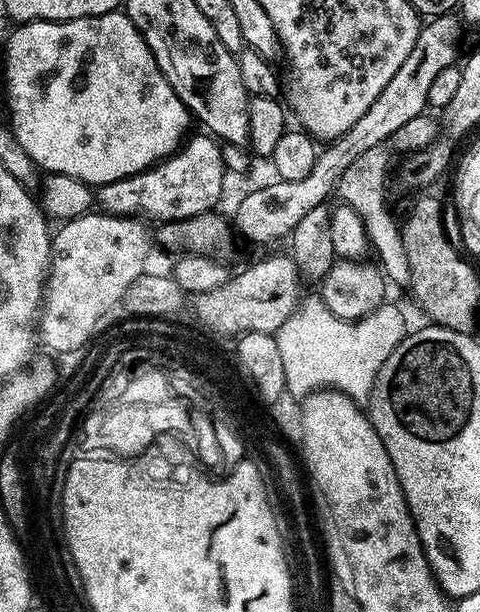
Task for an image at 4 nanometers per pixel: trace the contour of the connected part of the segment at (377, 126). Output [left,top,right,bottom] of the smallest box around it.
[233,16,460,242]

